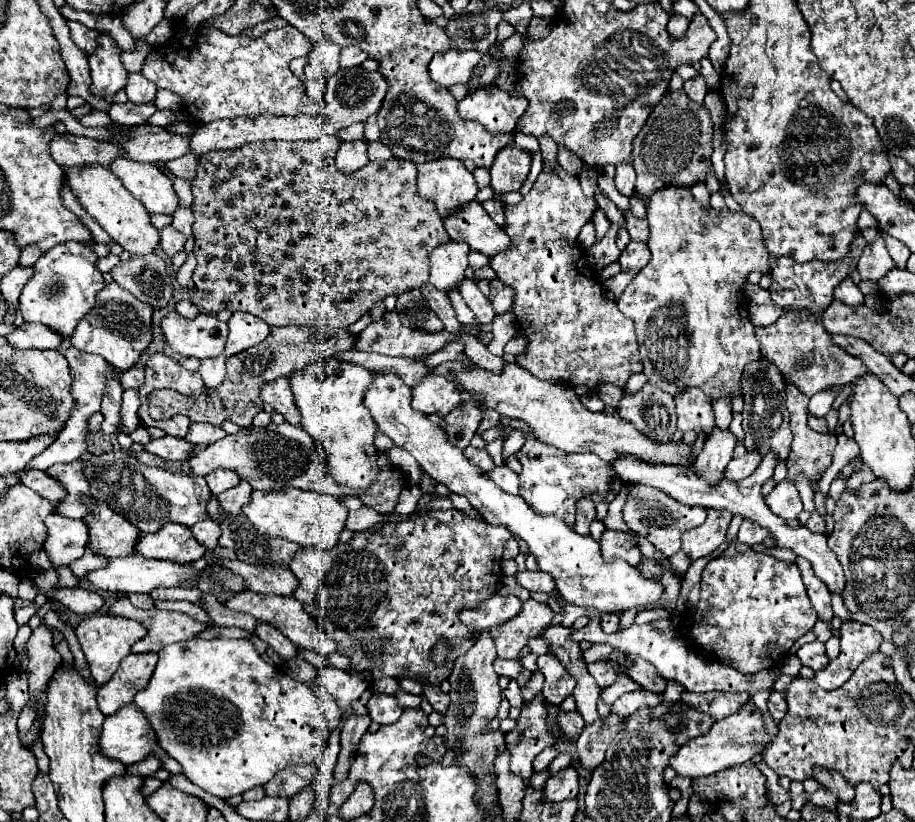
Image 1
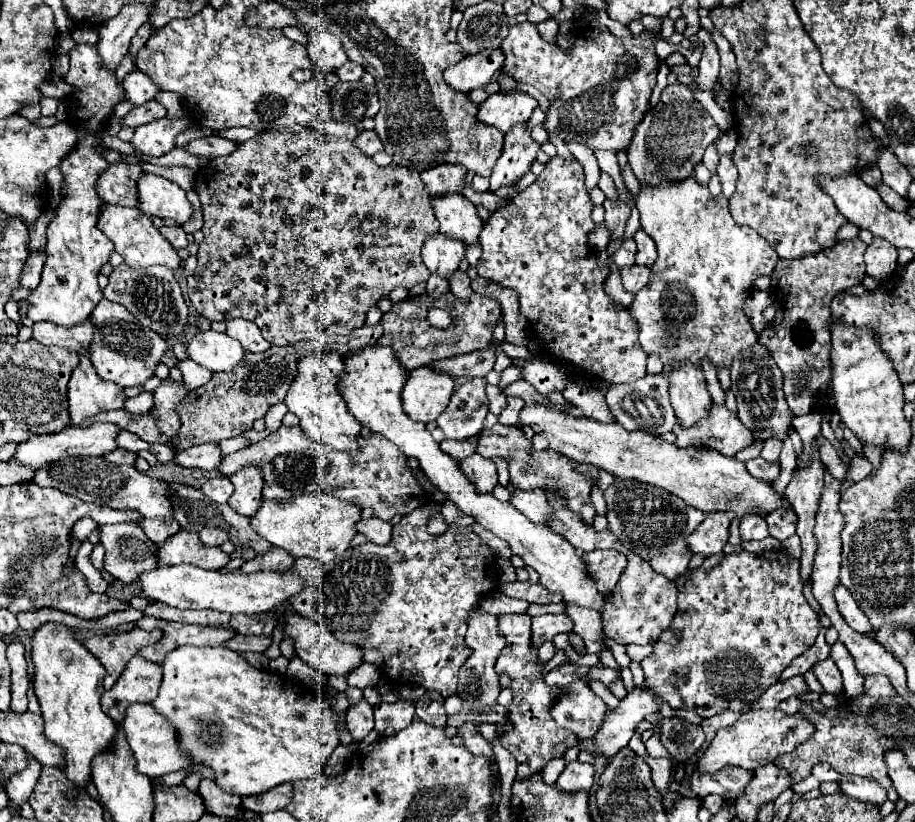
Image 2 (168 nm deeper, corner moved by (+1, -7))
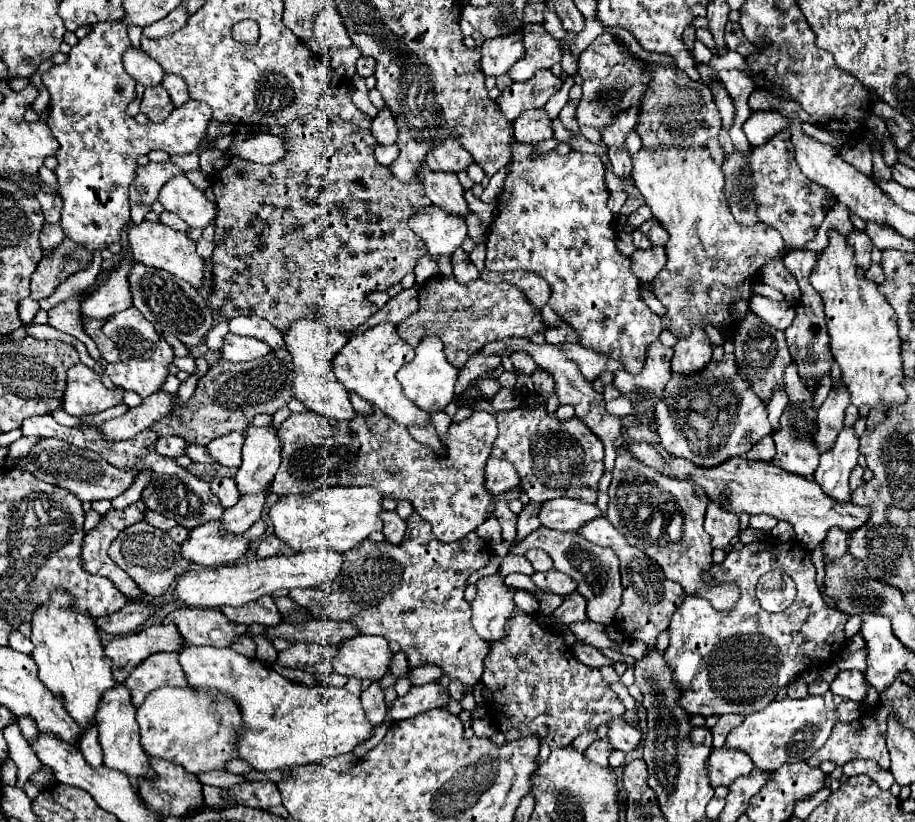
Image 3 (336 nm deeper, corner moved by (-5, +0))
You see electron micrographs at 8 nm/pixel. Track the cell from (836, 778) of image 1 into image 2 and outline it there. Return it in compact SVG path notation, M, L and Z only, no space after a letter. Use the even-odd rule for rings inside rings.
M819 763L819 765L815 765L813 767L813 775L819 779L819 781L839 781L837 777L837 771L833 771L833 767L831 765L827 765L827 763Z

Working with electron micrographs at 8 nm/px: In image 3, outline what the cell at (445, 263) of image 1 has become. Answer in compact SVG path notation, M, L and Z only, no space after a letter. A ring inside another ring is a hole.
M429 206L409 218L409 228L425 242L431 256L451 256L467 236L467 226L461 216L447 216L441 208Z

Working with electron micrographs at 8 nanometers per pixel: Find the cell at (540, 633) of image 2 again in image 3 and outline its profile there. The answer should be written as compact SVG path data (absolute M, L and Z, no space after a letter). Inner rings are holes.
M573 592L563 598L563 604L555 610L553 616L563 624L571 624L571 622L579 622L587 618L585 608L587 608L587 600L579 592Z

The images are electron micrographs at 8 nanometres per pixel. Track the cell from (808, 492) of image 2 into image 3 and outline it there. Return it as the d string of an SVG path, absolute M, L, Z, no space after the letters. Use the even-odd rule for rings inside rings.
M839 382L827 396L827 400L821 404L817 414L817 434L815 444L819 452L825 452L835 444L837 434L843 428L845 420L845 408L849 406L849 392L845 392L845 386Z

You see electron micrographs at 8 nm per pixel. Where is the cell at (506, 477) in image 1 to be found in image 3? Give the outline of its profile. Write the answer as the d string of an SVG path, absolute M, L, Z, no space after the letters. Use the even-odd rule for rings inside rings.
M555 498L541 504L539 520L545 528L555 528L563 532L577 532L585 522L601 516L601 510L595 504L585 504L583 500L573 498Z

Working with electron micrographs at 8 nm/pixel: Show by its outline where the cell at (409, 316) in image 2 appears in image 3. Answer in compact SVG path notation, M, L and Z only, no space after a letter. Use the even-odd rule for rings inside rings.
M437 274L419 290L419 312L403 320L397 326L397 332L411 346L417 346L429 332L439 336L445 342L447 360L455 368L461 368L467 358L475 350L481 350L487 342L507 336L531 338L533 334L545 332L547 328L549 326L543 322L541 312L537 312L537 308L525 300L525 294L519 288L513 288L509 282L491 284L485 280L473 280L469 284L459 284L453 276Z

